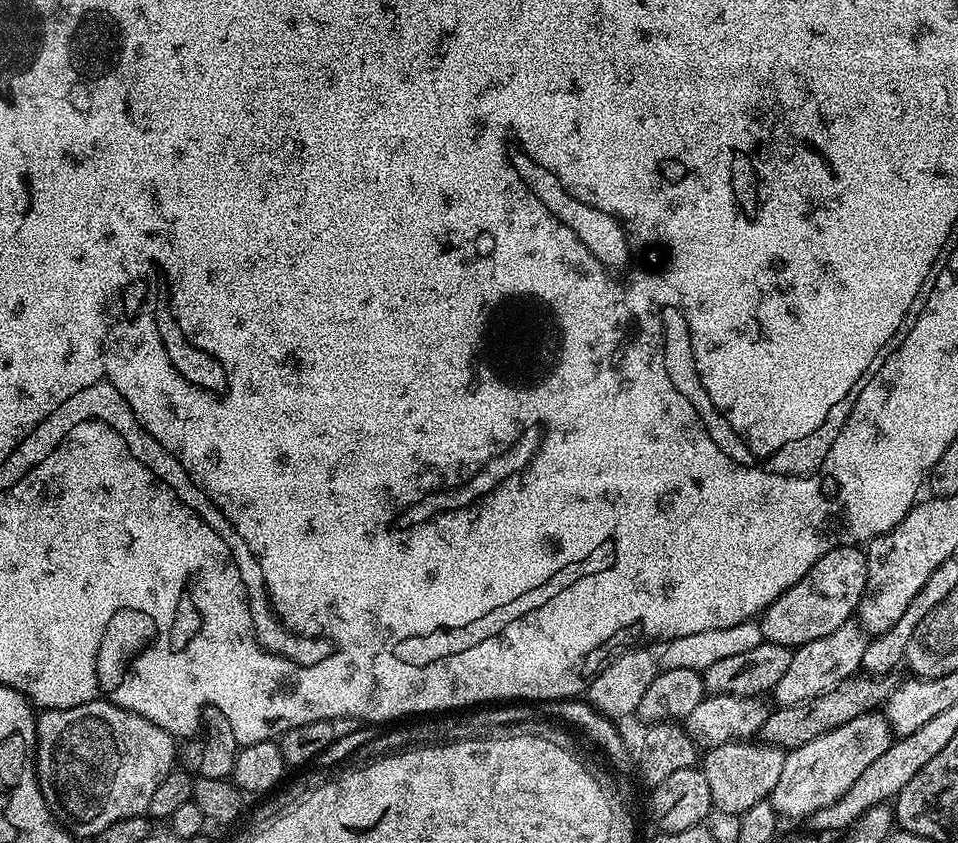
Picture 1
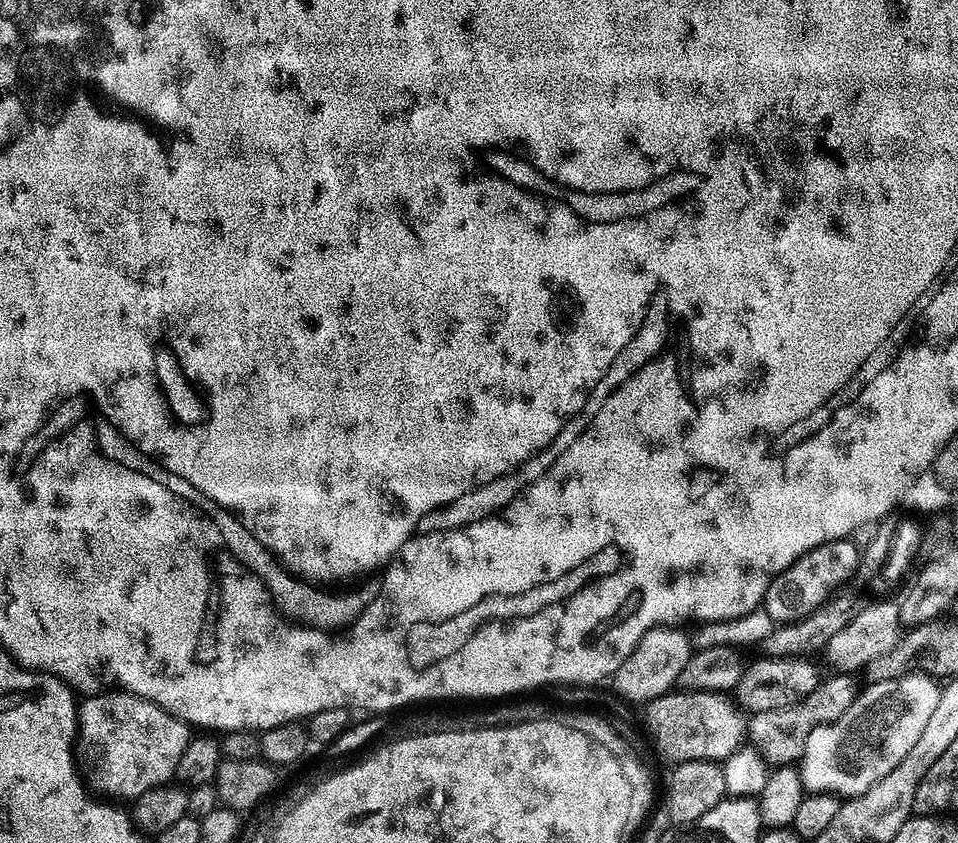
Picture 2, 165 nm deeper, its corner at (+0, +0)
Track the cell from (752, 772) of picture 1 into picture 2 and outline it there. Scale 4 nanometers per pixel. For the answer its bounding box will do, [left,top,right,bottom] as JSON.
[746,674,858,766]

